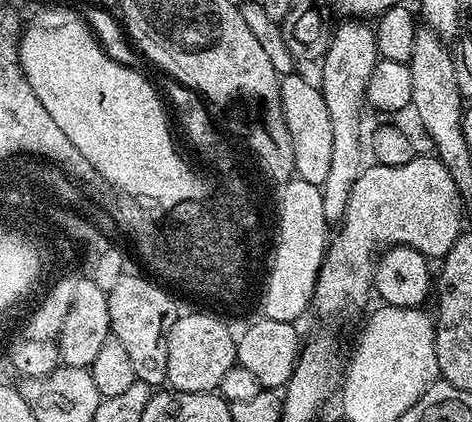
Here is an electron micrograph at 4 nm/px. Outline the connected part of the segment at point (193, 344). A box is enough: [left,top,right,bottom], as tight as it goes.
[166,312,237,393]

